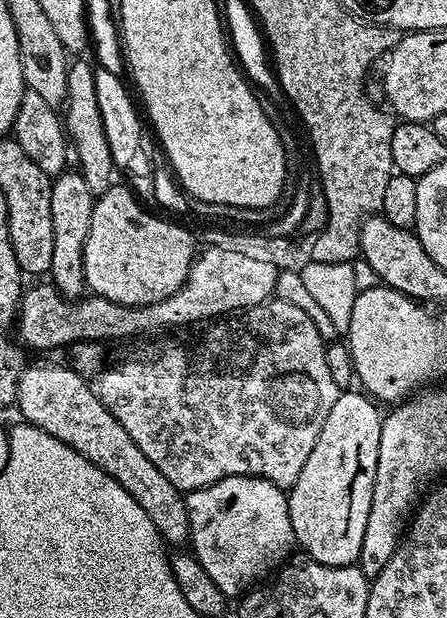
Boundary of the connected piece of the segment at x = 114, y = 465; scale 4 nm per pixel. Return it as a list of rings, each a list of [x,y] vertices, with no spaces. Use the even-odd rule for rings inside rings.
[[[65,364],[28,365],[22,371],[17,385],[17,410],[20,409],[21,418],[25,422],[30,422],[34,427],[44,429],[50,436],[64,441],[120,482],[144,509],[144,513],[148,514],[169,546],[185,546],[190,537],[185,494],[176,489],[172,481],[164,477],[160,469],[140,452],[140,447],[100,402],[93,386],[87,383],[89,382],[85,376]]]

